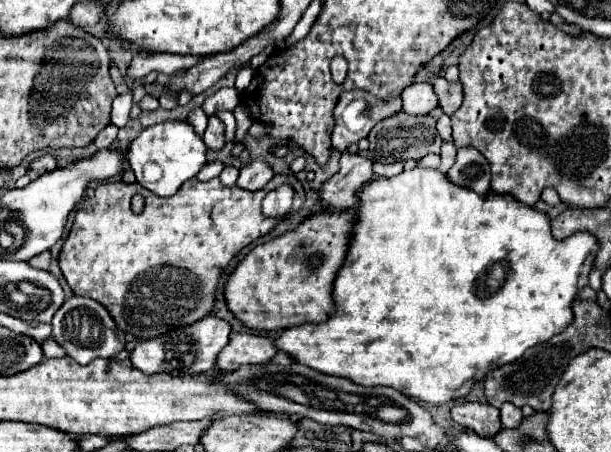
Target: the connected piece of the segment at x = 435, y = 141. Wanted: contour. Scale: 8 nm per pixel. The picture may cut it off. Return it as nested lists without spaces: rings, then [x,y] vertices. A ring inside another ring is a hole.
[[[397,112],[381,120],[369,134],[369,152],[375,162],[391,164],[397,160],[421,160],[427,154],[439,154],[441,138],[435,128],[435,118],[431,116],[405,116],[405,112]]]

